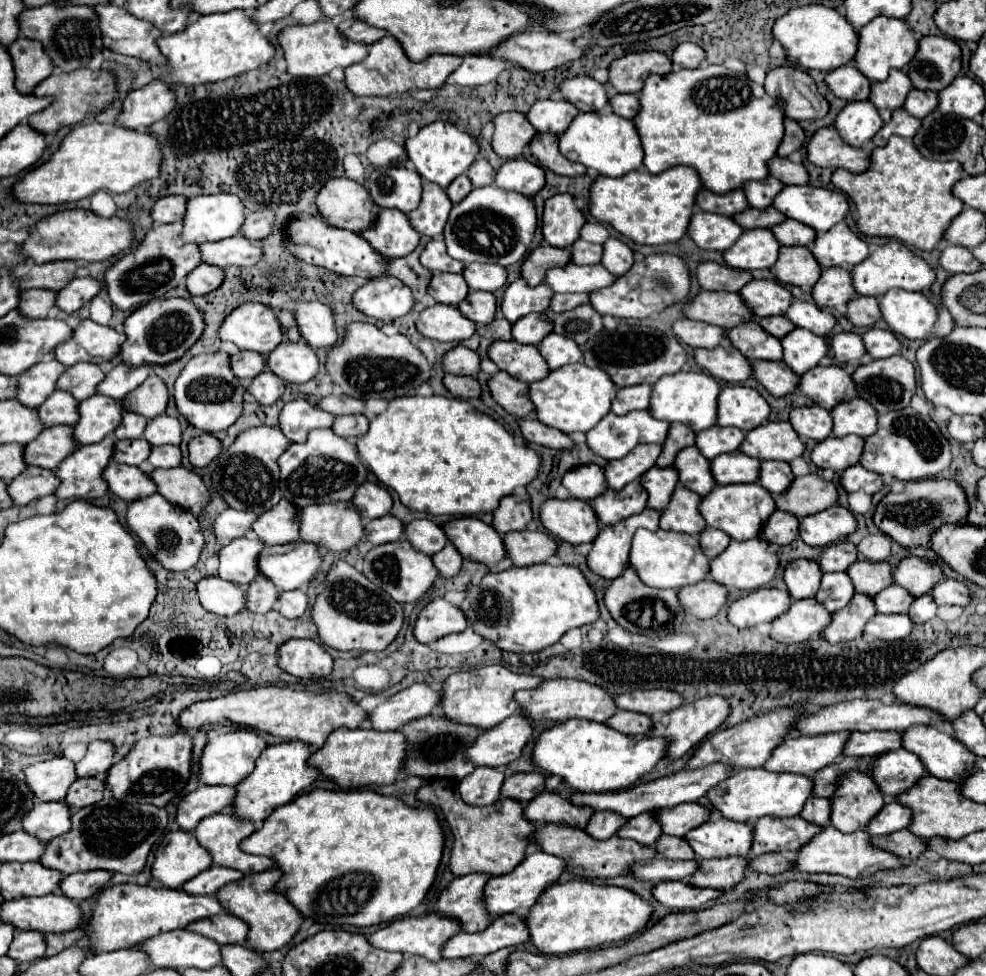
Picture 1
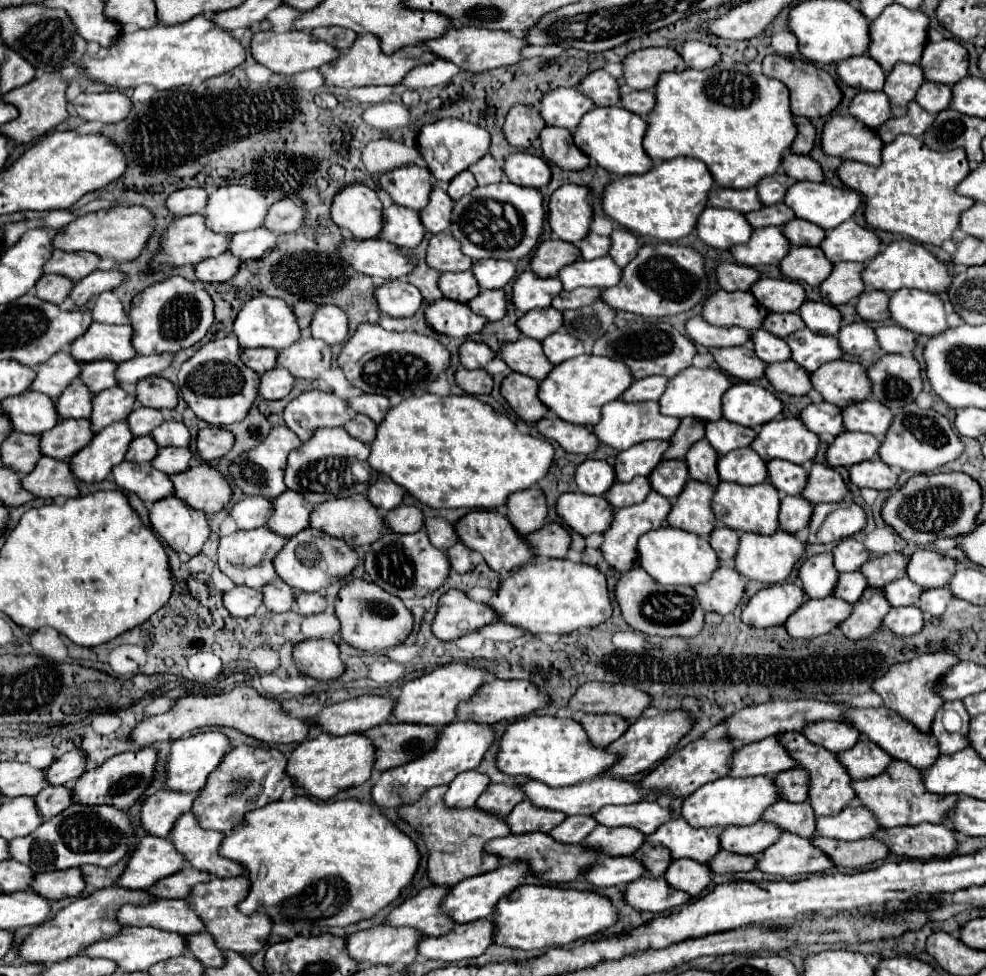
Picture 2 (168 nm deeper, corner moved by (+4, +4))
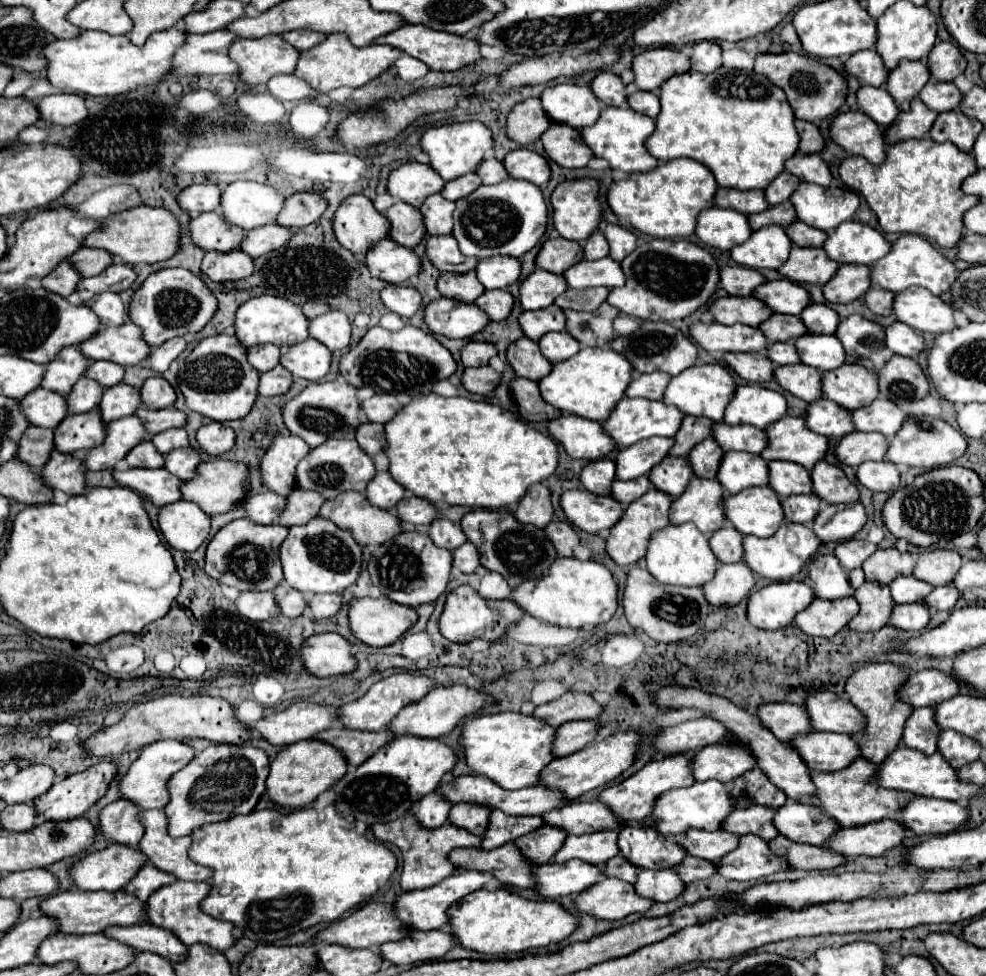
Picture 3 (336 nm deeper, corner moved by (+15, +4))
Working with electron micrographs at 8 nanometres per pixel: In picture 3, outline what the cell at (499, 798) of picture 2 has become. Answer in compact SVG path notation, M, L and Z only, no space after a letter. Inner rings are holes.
M461 802L455 804L453 810L449 812L449 820L477 836L483 836L487 826L489 826L489 816L491 808L483 804L473 804L473 802Z

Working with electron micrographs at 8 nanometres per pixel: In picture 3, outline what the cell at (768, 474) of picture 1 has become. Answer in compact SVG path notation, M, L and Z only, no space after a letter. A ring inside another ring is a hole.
M769 462L769 486L781 496L787 498L791 494L809 494L811 492L811 476L809 472L795 462Z

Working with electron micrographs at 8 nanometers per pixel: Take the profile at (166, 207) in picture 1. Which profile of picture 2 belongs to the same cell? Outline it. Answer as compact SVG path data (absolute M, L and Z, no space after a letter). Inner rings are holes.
M182 188L168 196L166 206L176 216L188 216L202 212L206 202L208 202L208 192L204 188Z

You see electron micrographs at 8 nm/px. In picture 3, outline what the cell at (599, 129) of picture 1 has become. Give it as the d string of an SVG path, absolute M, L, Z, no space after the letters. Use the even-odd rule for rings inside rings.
M603 108L597 122L593 126L581 128L579 132L583 142L591 148L593 156L607 160L611 170L633 174L633 172L649 172L659 164L659 160L653 158L643 146L645 138L653 130L655 130L655 122L653 118L647 118L645 114L633 112L631 108Z

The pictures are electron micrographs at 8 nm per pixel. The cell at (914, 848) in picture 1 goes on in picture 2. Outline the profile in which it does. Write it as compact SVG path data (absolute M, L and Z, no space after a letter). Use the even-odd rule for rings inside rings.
M816 838L812 844L820 848L834 862L834 866L856 868L856 870L872 862L884 860L888 856L888 848L884 846L884 842L878 842L876 838L862 838L854 842L844 842L834 838Z

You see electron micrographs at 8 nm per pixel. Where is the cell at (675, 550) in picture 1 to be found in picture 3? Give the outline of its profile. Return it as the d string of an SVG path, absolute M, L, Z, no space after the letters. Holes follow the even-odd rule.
M679 524L679 526L665 526L651 534L645 554L645 566L657 582L677 584L677 586L703 586L715 576L717 558L709 548L707 538L693 526L693 524Z

